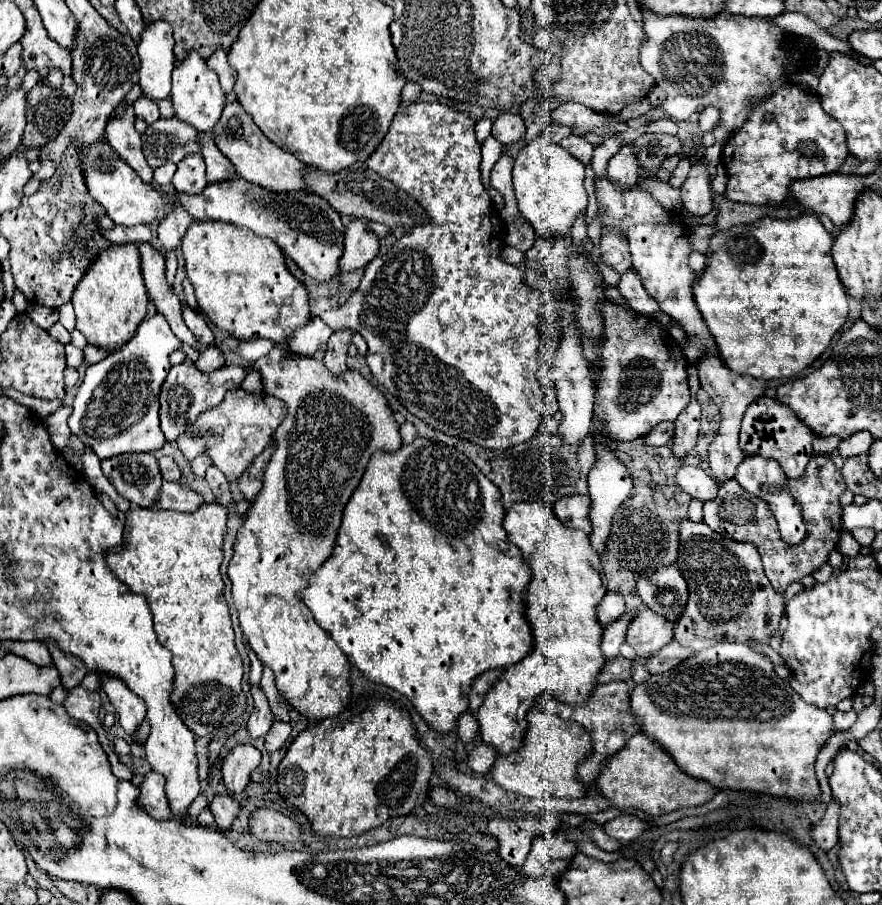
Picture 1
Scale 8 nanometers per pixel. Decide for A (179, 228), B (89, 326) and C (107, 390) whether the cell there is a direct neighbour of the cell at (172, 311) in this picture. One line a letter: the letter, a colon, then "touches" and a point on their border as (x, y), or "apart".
A: touches (165, 271)
B: touches (141, 273)
C: touches (170, 327)

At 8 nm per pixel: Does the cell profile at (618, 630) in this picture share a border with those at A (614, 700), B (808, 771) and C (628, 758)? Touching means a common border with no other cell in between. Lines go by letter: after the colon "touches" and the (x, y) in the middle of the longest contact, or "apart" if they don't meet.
A: apart
B: apart
C: apart

